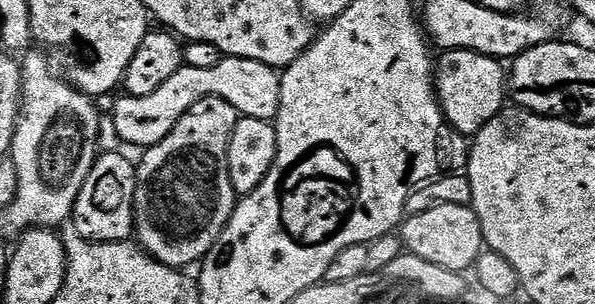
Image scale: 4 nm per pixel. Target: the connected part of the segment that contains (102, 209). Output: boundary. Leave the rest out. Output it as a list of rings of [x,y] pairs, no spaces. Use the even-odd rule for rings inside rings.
[[[104,152],[96,160],[93,171],[89,171],[89,179],[85,179],[85,187],[81,191],[77,206],[77,218],[79,217],[77,231],[82,237],[102,239],[104,241],[125,241],[132,236],[135,227],[136,166],[133,164],[133,161],[131,165],[130,159],[123,156],[124,154],[122,152]]]

